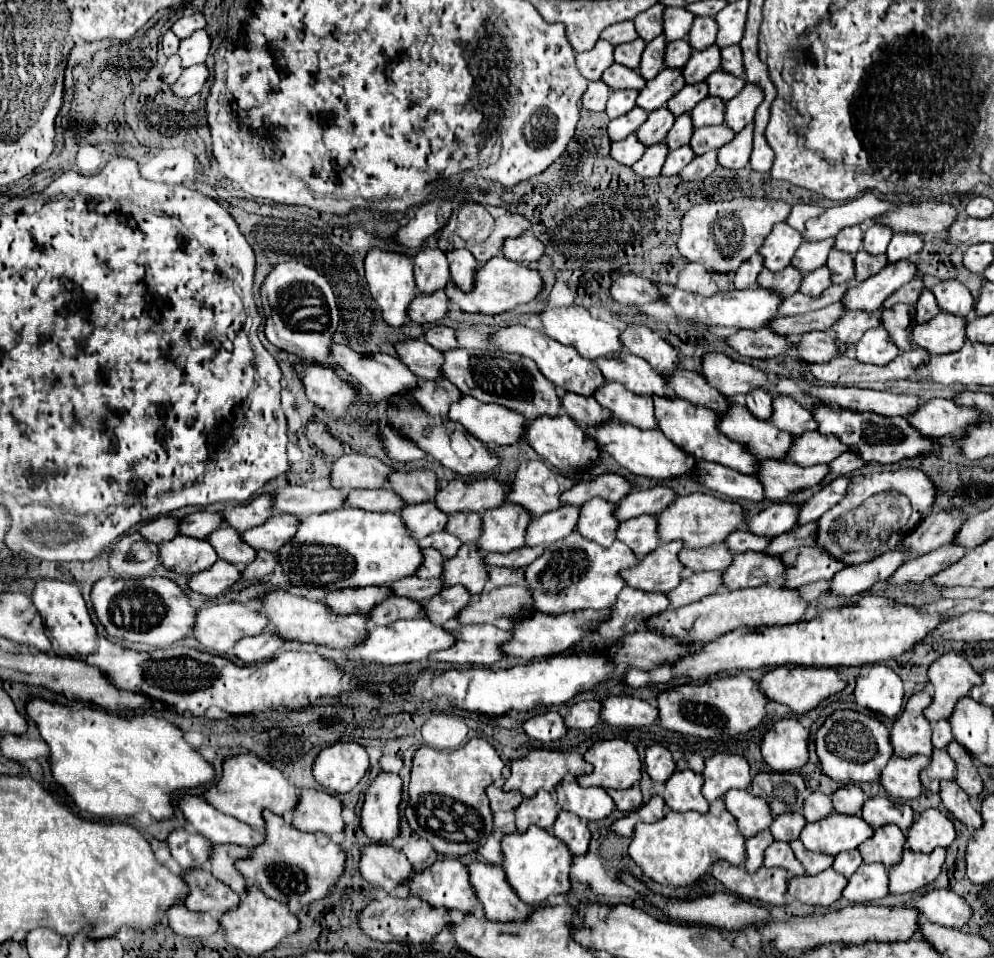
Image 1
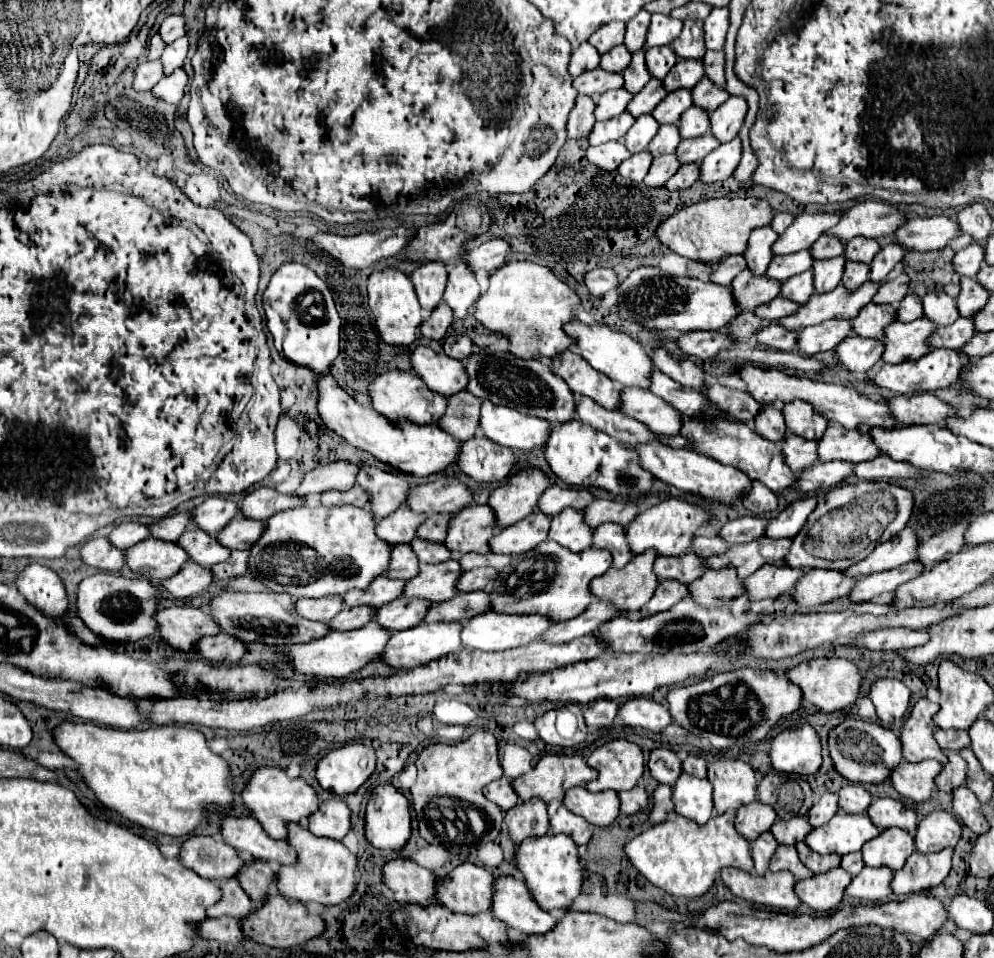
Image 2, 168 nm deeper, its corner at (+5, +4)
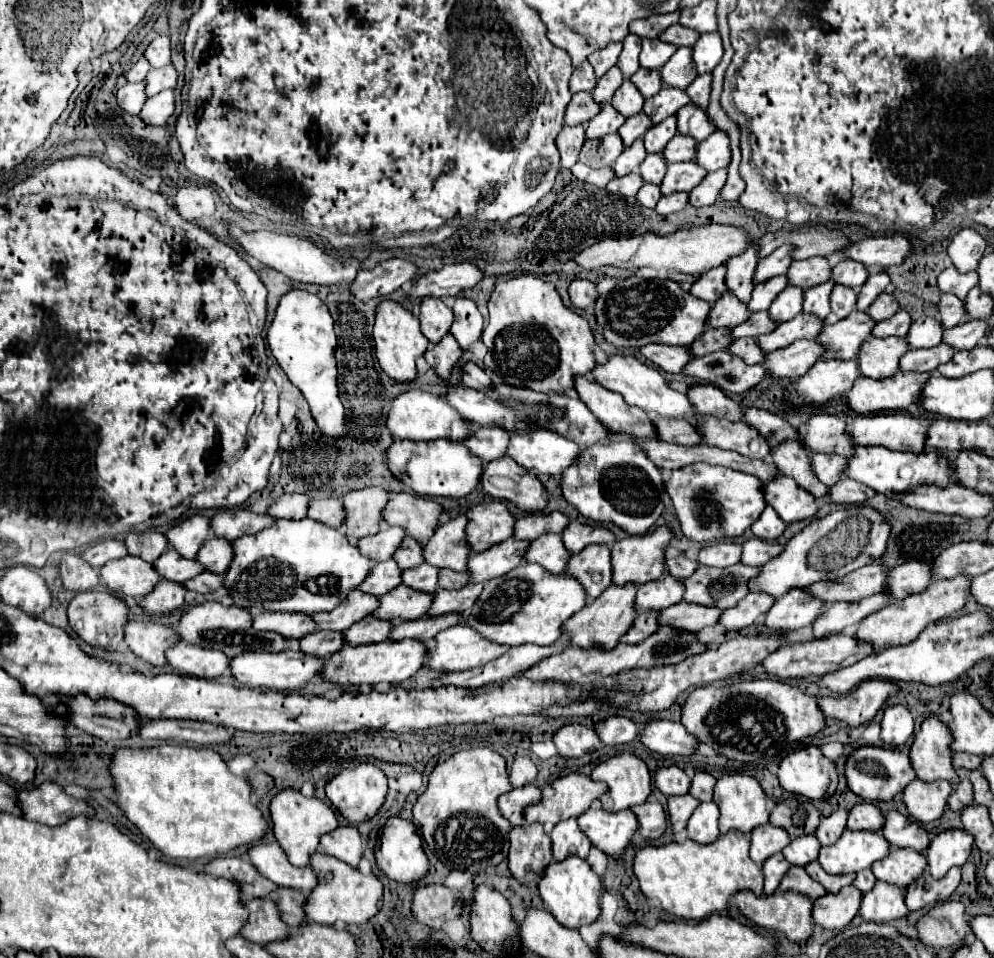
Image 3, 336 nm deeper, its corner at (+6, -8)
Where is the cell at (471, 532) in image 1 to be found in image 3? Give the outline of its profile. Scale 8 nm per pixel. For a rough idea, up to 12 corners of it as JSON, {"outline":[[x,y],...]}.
{"outline":[[409,537],[397,547],[393,559],[405,571],[423,563],[423,549]]}

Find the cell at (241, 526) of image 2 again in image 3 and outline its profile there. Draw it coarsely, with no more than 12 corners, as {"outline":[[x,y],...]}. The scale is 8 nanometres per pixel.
{"outline":[[209,537],[195,559],[211,573],[231,563],[231,541]]}

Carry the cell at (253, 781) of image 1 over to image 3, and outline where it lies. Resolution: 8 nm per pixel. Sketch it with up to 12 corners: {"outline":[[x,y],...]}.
{"outline":[[285,789],[271,823],[295,867],[309,867],[321,835],[339,827],[327,803]]}

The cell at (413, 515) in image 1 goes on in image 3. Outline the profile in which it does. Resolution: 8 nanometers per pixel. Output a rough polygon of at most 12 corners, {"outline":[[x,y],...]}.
{"outline":[[381,527],[359,539],[361,555],[373,563],[391,559],[405,539],[399,527]]}

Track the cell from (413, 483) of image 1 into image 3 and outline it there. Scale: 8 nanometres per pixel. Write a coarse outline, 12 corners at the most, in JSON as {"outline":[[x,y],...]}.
{"outline":[[365,487],[343,497],[351,543],[379,531],[389,493]]}

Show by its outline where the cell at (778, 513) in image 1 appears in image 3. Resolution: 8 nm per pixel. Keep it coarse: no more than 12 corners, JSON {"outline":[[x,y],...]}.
{"outline":[[713,543],[699,551],[699,565],[739,563],[741,545]]}

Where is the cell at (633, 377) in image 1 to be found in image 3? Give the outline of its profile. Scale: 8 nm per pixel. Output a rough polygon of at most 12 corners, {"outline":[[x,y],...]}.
{"outline":[[699,417],[707,445],[767,459],[767,439],[745,421]]}

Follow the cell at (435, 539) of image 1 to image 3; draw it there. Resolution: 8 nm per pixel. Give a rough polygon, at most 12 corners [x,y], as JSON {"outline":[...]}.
{"outline":[[421,563],[403,571],[403,585],[431,595],[439,569]]}

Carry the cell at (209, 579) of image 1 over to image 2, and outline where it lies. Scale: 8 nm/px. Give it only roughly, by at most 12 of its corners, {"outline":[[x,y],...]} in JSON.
{"outline":[[188,561],[164,587],[174,597],[200,595],[214,579],[210,567]]}

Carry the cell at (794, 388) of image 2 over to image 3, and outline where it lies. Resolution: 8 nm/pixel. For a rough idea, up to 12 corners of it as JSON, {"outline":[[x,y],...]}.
{"outline":[[903,413],[845,417],[857,445],[921,453],[927,421]]}

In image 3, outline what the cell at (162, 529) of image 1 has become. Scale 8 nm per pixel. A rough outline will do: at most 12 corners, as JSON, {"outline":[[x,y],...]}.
{"outline":[[107,539],[85,549],[81,557],[93,567],[127,557],[123,541]]}

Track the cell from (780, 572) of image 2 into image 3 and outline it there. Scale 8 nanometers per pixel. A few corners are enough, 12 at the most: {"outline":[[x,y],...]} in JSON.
{"outline":[[749,593],[721,613],[725,631],[761,623],[775,599]]}

